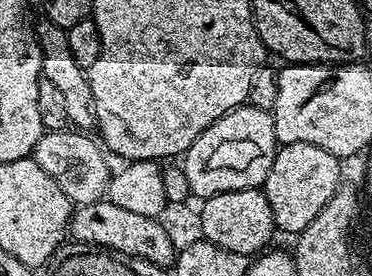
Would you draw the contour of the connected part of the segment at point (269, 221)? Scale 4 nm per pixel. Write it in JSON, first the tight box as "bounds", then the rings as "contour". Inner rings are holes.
{"bounds":[197,188,277,258],"contour":[[[262,188],[221,191],[221,195],[206,198],[197,210],[203,232],[202,240],[217,247],[225,247],[225,251],[237,251],[248,258],[264,252],[272,244],[271,236],[277,233],[273,207],[269,207],[269,199]]]}

